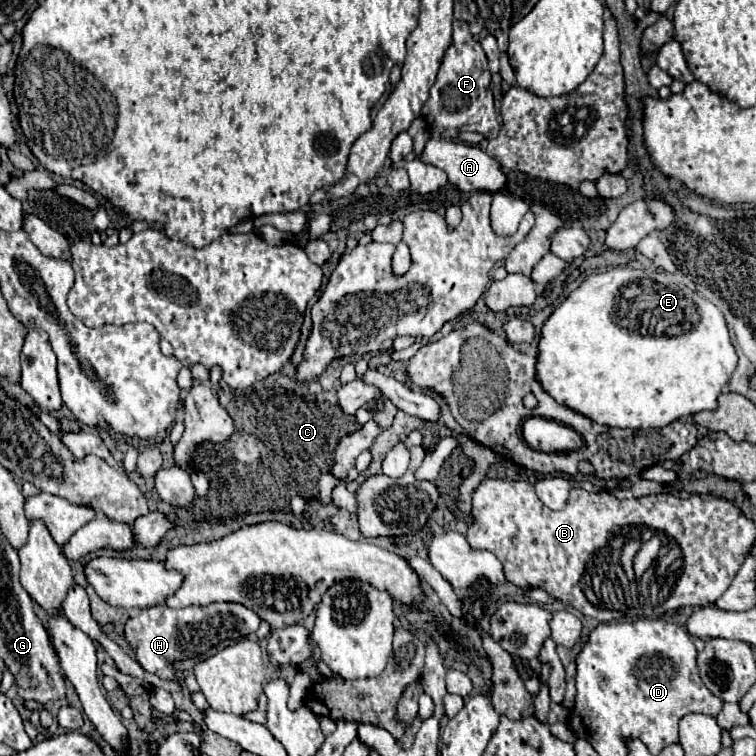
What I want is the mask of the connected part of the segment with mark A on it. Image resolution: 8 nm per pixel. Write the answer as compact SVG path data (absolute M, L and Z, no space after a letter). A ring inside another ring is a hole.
M429 139L421 159L425 163L431 163L431 165L443 169L449 175L449 183L457 185L461 191L497 193L507 183L507 177L501 171L501 165L493 157L489 157L481 147L475 147L475 145L465 145L465 143L457 143L457 141L453 143L453 141L445 141L445 139Z

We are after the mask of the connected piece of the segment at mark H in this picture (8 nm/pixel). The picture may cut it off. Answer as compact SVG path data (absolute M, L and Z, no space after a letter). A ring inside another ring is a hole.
M211 603L205 607L171 609L167 605L153 605L141 609L139 615L125 623L125 641L135 651L137 663L161 679L173 679L177 675L175 663L193 659L199 653L207 653L223 641L235 641L251 635L259 629L259 615L239 603ZM233 633L237 637L233 637Z

